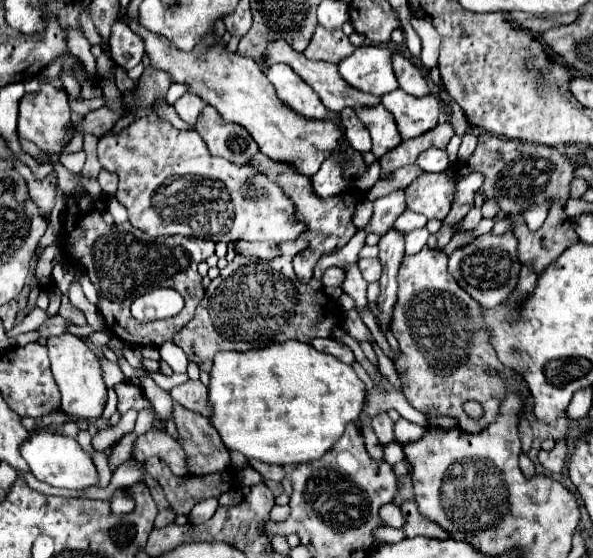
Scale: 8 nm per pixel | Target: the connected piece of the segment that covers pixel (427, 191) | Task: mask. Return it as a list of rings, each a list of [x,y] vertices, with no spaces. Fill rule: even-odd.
[[[422,173],[406,189],[408,209],[442,221],[454,197],[454,181],[446,173]]]

